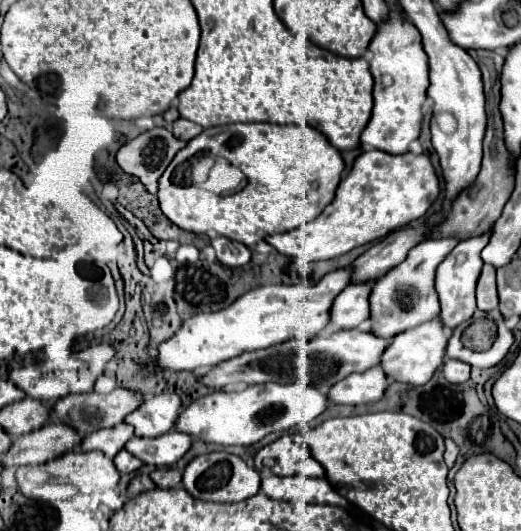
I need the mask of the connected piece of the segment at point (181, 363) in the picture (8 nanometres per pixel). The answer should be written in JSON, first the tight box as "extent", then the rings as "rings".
{"extent":[159,265,351,371],"rings":[[[351,265],[327,273],[319,283],[299,285],[267,285],[251,289],[241,295],[229,309],[221,313],[193,315],[181,329],[165,343],[159,345],[159,367],[171,371],[205,371],[213,365],[239,357],[245,351],[267,349],[271,345],[289,341],[293,337],[315,337],[331,317],[335,297],[349,285]]]}

